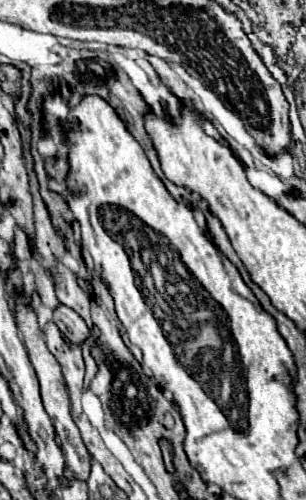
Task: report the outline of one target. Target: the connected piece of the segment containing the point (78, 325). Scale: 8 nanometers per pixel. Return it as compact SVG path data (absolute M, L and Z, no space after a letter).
M60 305L54 313L54 323L58 325L58 329L74 343L74 345L82 345L88 337L90 337L90 329L86 325L86 321L74 313L72 309Z

